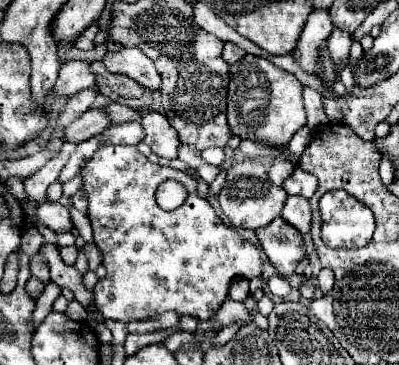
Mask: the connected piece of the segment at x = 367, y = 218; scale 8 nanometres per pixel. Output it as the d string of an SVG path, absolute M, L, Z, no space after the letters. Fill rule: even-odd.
M346 190L326 192L320 198L320 218L322 218L322 242L334 250L356 250L370 242L375 230L375 219L372 211L358 202Z

